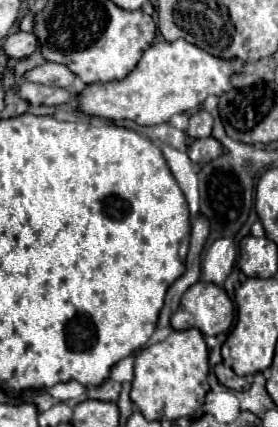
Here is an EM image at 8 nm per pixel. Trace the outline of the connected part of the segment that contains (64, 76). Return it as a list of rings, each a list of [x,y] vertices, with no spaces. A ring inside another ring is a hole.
[[[46,62],[38,68],[28,70],[24,74],[24,80],[40,82],[46,86],[60,86],[60,88],[70,88],[76,84],[76,76],[68,70],[68,66],[62,66],[56,62]]]

